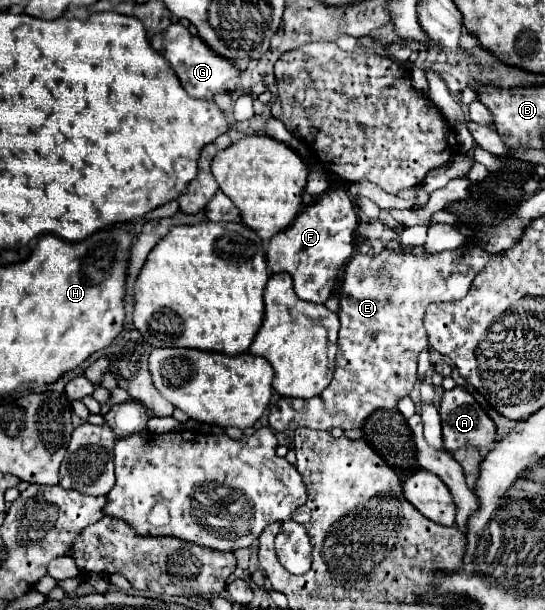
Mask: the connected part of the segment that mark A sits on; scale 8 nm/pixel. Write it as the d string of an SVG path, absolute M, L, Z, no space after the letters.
M458 386L444 392L438 410L442 420L442 440L448 452L454 452L464 444L492 448L496 436L494 422L486 416L470 392Z

